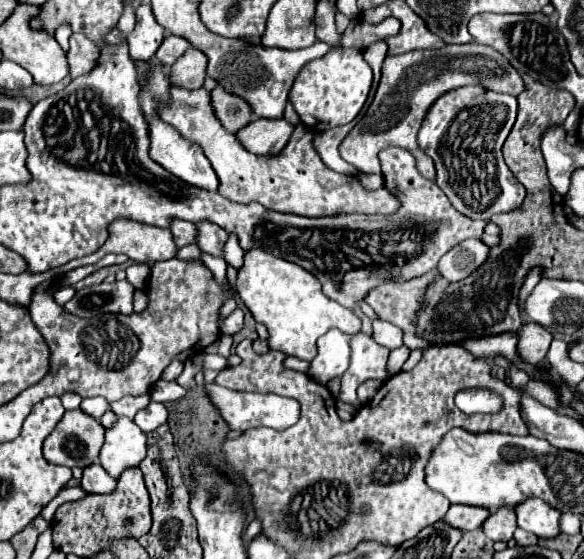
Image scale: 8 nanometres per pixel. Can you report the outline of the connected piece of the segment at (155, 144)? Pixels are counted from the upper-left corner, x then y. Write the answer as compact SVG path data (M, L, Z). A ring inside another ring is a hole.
M158 115L154 117L146 117L148 121L148 129L150 129L150 157L154 161L158 161L164 169L168 169L172 175L176 175L178 179L190 183L190 185L196 185L196 187L202 187L202 189L214 189L214 185L218 185L218 177L210 165L210 161L206 159L206 155L202 153L202 149L184 139L172 125L164 123Z

